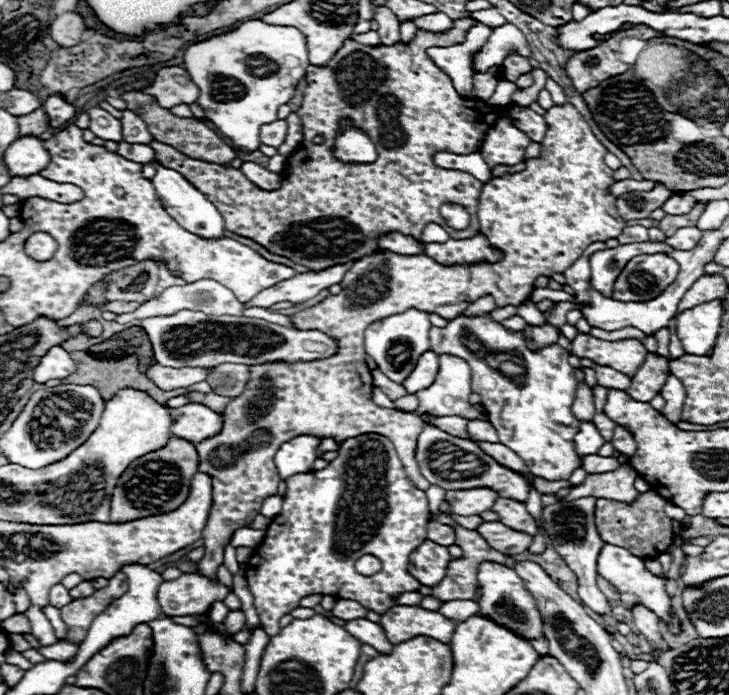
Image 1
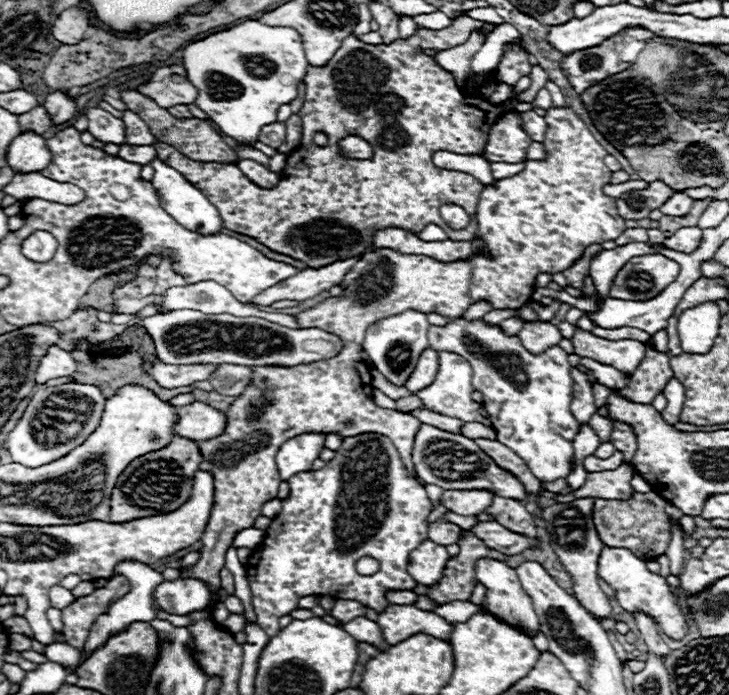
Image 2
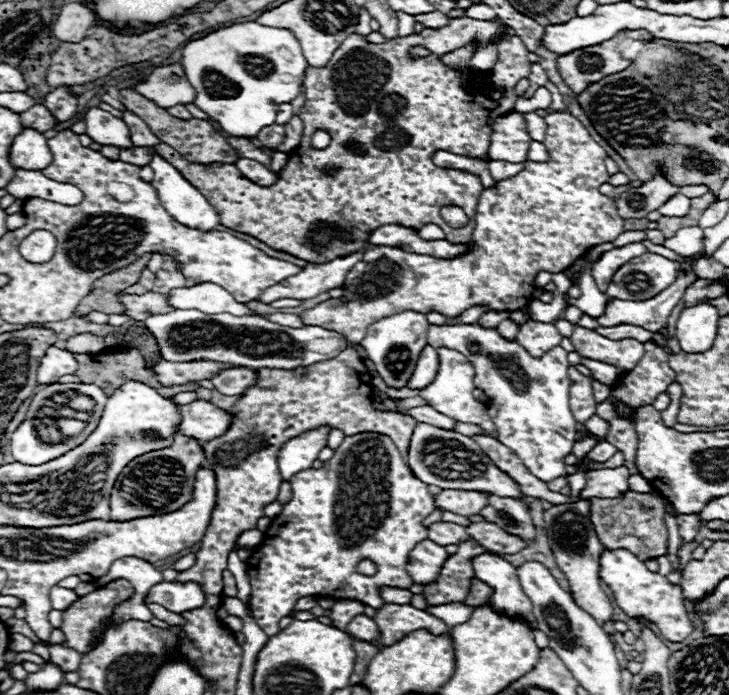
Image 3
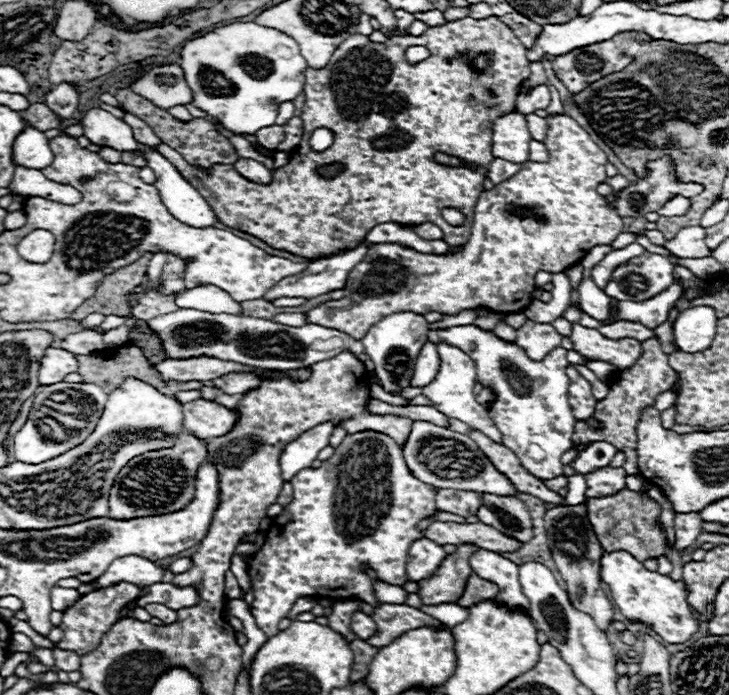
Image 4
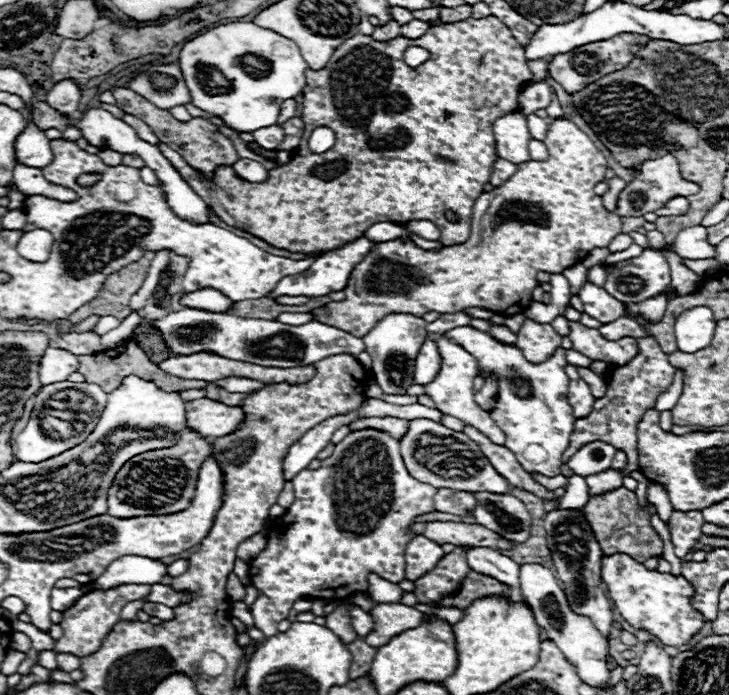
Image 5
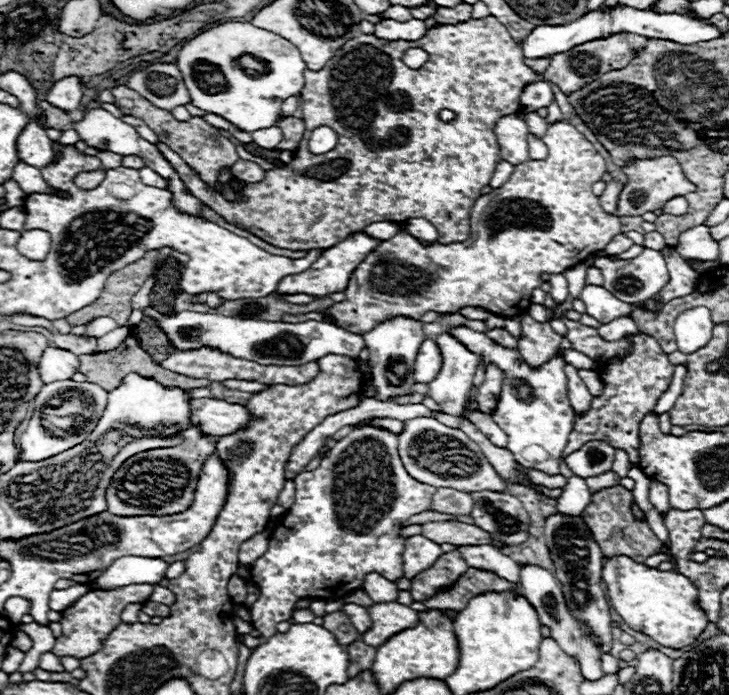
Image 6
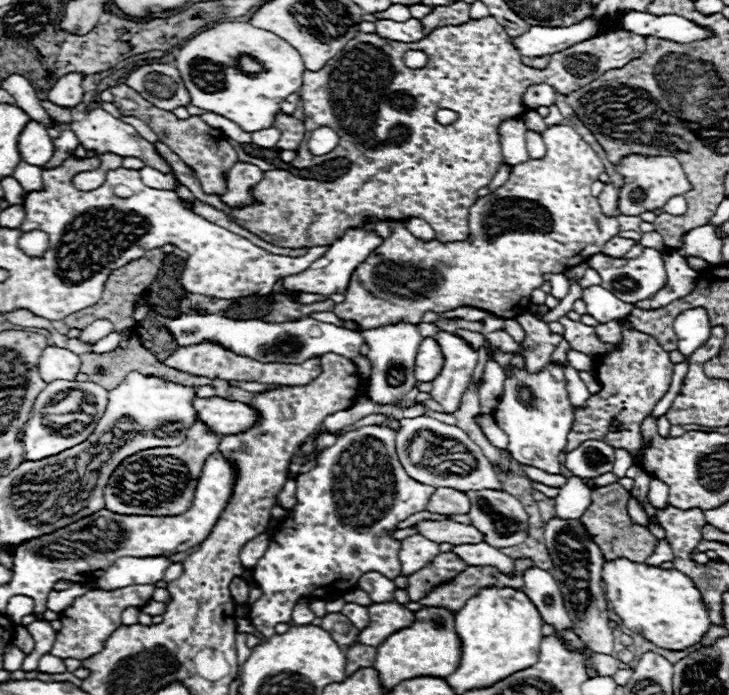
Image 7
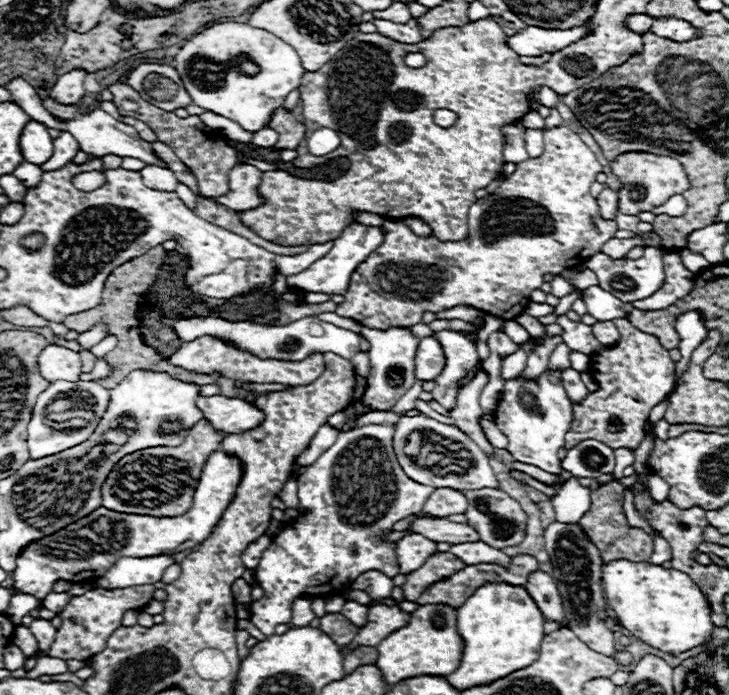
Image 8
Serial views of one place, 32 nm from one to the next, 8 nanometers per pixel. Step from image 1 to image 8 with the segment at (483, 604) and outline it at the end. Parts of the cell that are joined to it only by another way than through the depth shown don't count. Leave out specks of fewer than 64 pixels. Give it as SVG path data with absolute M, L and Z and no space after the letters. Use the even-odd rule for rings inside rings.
M462 542L462 544L452 544L450 546L450 552L454 556L458 556L464 564L472 566L472 564L490 564L490 562L496 562L496 564L508 564L510 558L502 552L502 550L496 550L496 548L490 548L488 544L484 542Z

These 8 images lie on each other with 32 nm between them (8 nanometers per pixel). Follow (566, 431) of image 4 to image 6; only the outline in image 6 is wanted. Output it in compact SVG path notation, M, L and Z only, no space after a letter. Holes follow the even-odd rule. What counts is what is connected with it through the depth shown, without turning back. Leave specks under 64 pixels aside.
M458 326L450 334L462 340L462 344L466 344L468 350L484 354L486 364L494 362L504 372L502 394L492 412L492 418L506 432L506 448L512 452L514 460L524 468L536 468L546 474L560 474L560 456L564 446L568 444L568 434L572 432L574 424L574 408L570 406L566 396L566 362L562 358L552 358L548 364L532 370L524 360L518 360L522 358L518 350L506 350L502 346L496 346L482 332L472 332L470 328Z

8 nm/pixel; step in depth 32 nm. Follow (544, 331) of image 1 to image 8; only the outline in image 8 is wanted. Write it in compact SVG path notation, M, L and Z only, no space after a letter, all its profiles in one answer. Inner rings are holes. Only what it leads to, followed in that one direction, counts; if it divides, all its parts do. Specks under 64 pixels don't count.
M528 314L516 316L516 322L518 322L520 326L524 326L524 328L530 332L530 336L532 336L532 338L536 338L536 336L544 334L544 326L542 326L536 318L532 318L532 316L528 316ZM554 336L554 338L544 338L544 342L540 346L536 346L526 360L526 368L522 372L524 380L538 380L546 370L548 370L548 360L552 350L562 342L562 336Z

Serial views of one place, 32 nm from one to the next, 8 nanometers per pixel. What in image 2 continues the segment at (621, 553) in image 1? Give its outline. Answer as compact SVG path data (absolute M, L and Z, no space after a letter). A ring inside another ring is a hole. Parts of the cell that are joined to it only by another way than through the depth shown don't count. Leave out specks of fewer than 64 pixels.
M604 546L604 552L600 554L600 568L598 576L604 578L616 592L616 602L630 614L644 612L654 618L654 622L660 626L660 630L670 636L672 640L682 640L688 634L688 622L678 606L678 594L670 590L664 576L654 574L646 568L644 560L636 558L626 548L608 548Z

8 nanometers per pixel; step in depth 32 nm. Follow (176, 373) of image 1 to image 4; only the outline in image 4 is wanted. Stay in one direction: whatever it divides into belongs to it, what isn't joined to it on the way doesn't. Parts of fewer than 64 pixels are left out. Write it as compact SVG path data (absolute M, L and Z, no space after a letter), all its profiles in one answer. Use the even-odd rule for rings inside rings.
M194 356L194 358L186 358L186 360L164 360L164 362L156 364L156 368L160 368L160 372L166 380L180 380L180 382L214 380L214 378L220 378L224 374L235 371L249 372L254 374L258 380L262 380L264 377L279 379L282 376L288 376L290 380L308 380L312 376L310 368L266 370L238 362L210 358L210 356Z

